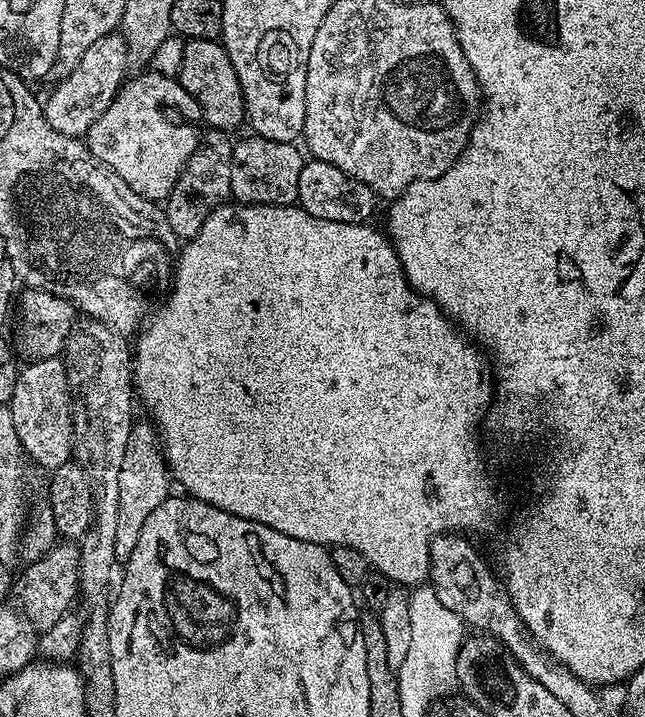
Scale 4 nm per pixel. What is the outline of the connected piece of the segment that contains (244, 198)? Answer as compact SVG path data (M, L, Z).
M248 134L245 140L236 140L232 145L230 162L231 199L237 204L274 204L292 206L298 201L298 174L302 174L305 157L300 157L297 145L278 142Z

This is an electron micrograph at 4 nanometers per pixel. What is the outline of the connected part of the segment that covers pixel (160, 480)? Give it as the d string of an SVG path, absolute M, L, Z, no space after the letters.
M133 423L130 430L130 442L126 442L126 454L122 457L122 471L118 474L118 526L114 541L117 557L127 558L130 554L134 554L134 546L138 546L138 538L142 535L142 526L146 526L146 518L150 518L150 514L154 514L154 510L158 510L158 506L162 506L162 502L170 495L168 484L170 485L170 473L168 462L164 459L160 433L151 423Z

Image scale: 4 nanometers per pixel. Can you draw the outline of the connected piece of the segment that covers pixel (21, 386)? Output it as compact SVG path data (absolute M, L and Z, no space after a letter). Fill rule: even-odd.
M63 359L34 360L25 363L20 368L10 407L14 414L14 430L18 430L19 441L34 462L44 469L51 470L72 460L72 395L68 393L68 379Z

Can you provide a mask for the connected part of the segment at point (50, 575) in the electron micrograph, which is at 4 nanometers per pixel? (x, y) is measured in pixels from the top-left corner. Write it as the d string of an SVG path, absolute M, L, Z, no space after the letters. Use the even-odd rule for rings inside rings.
M57 542L43 560L33 560L14 580L14 600L37 633L48 630L77 603L80 586L80 549L72 542Z

